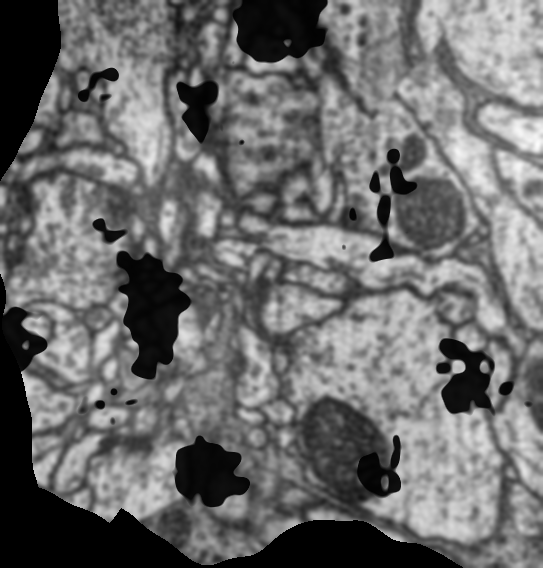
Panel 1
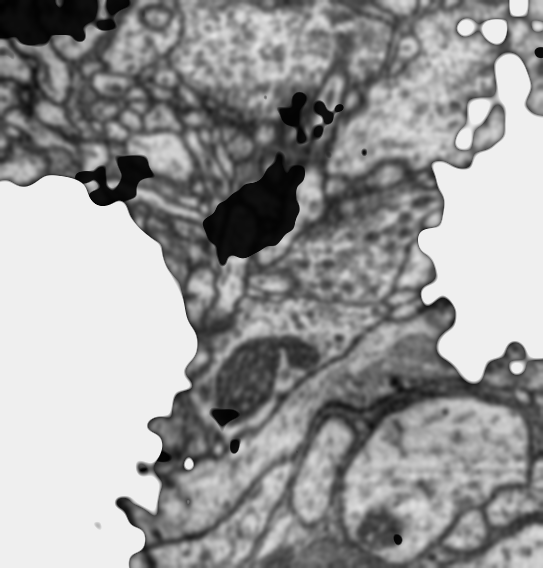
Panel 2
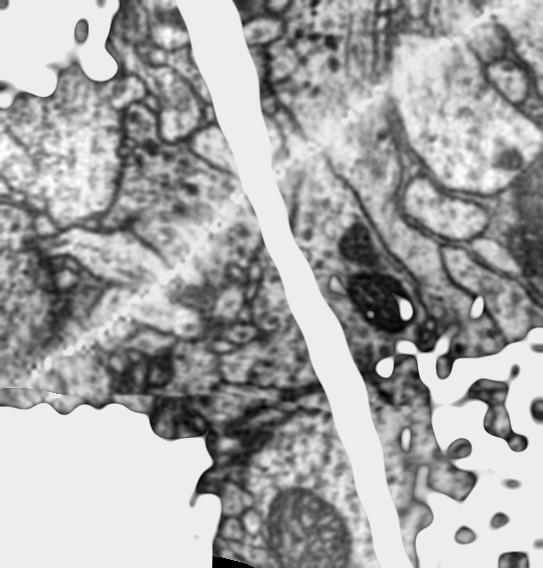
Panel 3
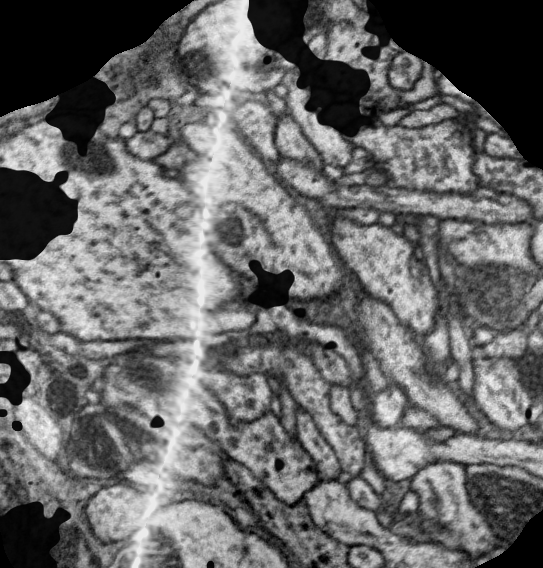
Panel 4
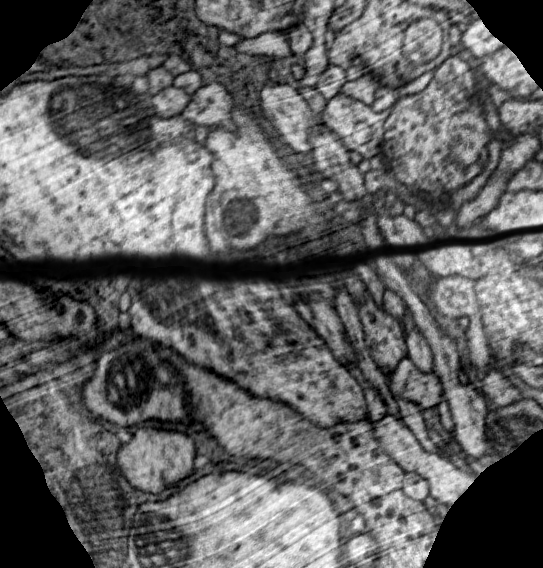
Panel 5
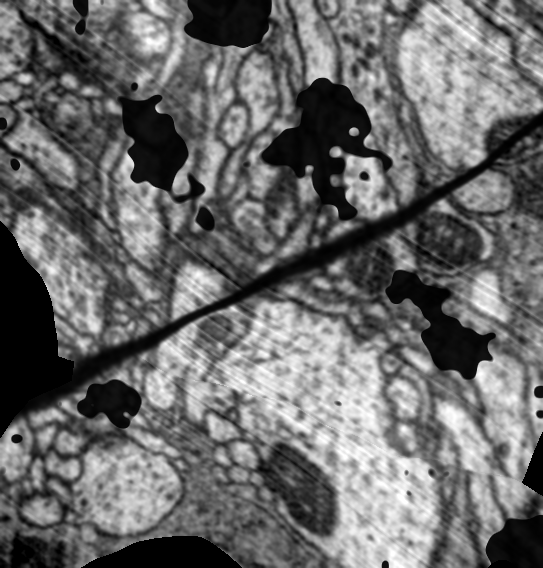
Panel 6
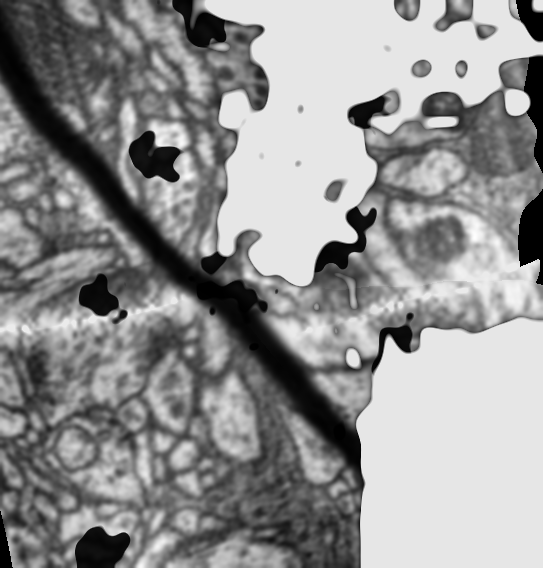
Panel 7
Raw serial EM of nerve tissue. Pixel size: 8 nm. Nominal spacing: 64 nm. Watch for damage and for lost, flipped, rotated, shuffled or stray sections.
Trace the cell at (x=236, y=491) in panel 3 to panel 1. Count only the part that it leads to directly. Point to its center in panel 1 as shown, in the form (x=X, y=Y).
(x=280, y=413)

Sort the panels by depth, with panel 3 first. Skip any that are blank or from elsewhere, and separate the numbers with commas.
3, 2, 1, 7, 5, 6, 4

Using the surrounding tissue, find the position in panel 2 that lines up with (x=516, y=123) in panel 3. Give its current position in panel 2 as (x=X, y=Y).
(x=416, y=540)

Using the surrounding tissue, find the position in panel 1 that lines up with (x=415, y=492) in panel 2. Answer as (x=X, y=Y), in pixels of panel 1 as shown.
(x=540, y=55)

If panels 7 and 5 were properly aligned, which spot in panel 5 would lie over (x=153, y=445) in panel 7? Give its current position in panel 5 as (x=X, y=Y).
(x=356, y=82)

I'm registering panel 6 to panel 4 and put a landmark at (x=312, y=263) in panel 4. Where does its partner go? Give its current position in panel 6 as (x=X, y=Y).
(x=191, y=276)

